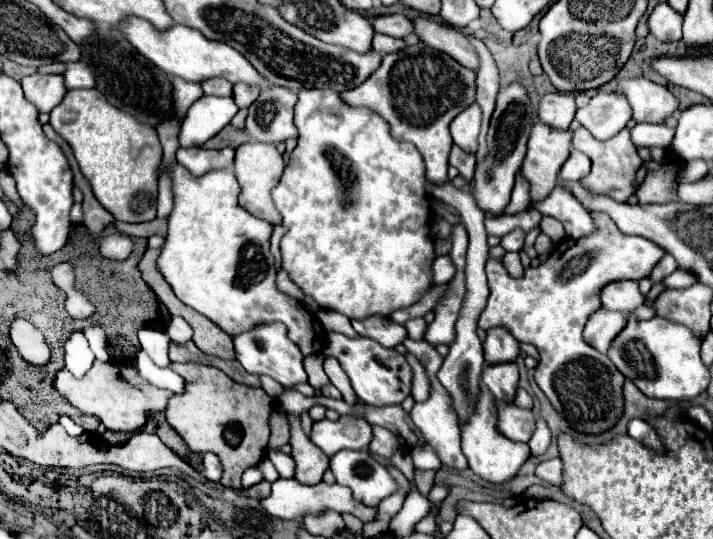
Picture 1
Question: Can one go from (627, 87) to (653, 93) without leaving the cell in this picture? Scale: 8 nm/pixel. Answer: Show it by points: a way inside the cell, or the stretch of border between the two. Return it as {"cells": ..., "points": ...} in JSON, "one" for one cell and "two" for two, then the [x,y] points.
{"cells":"one","points":[[640,90]]}

